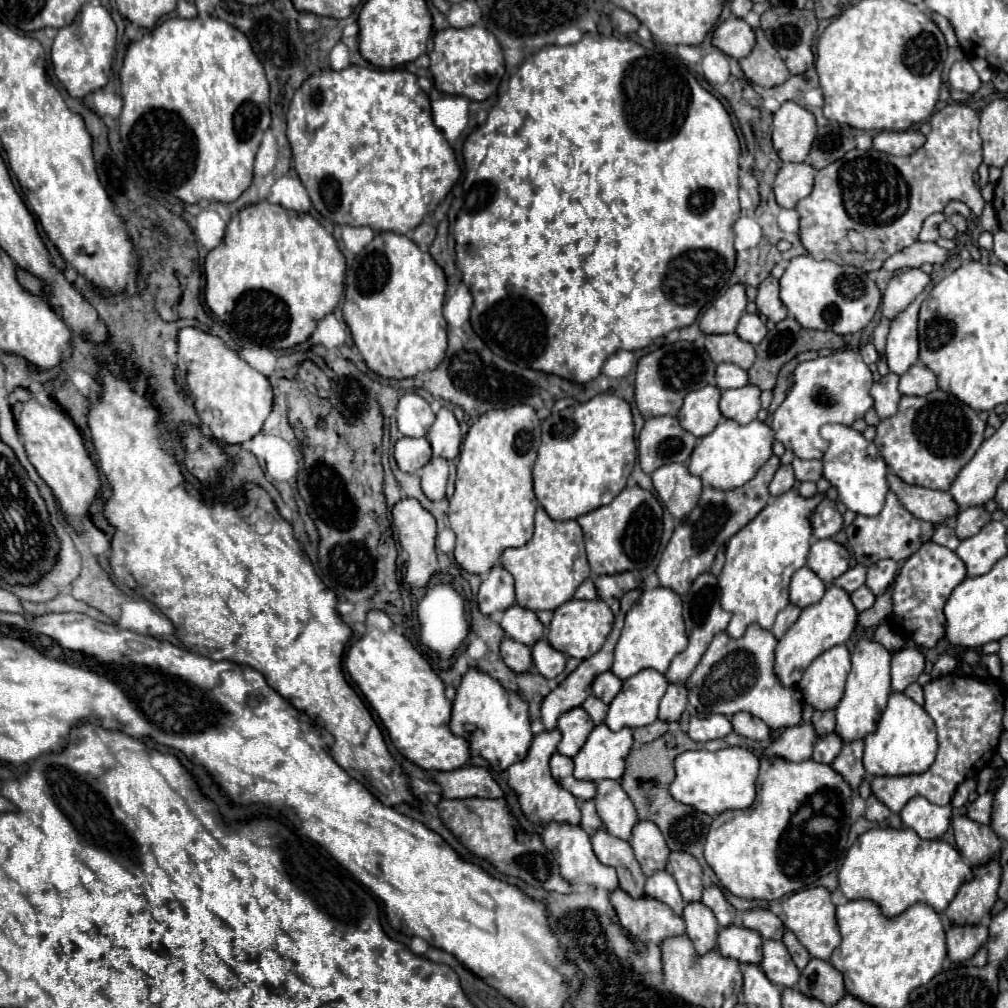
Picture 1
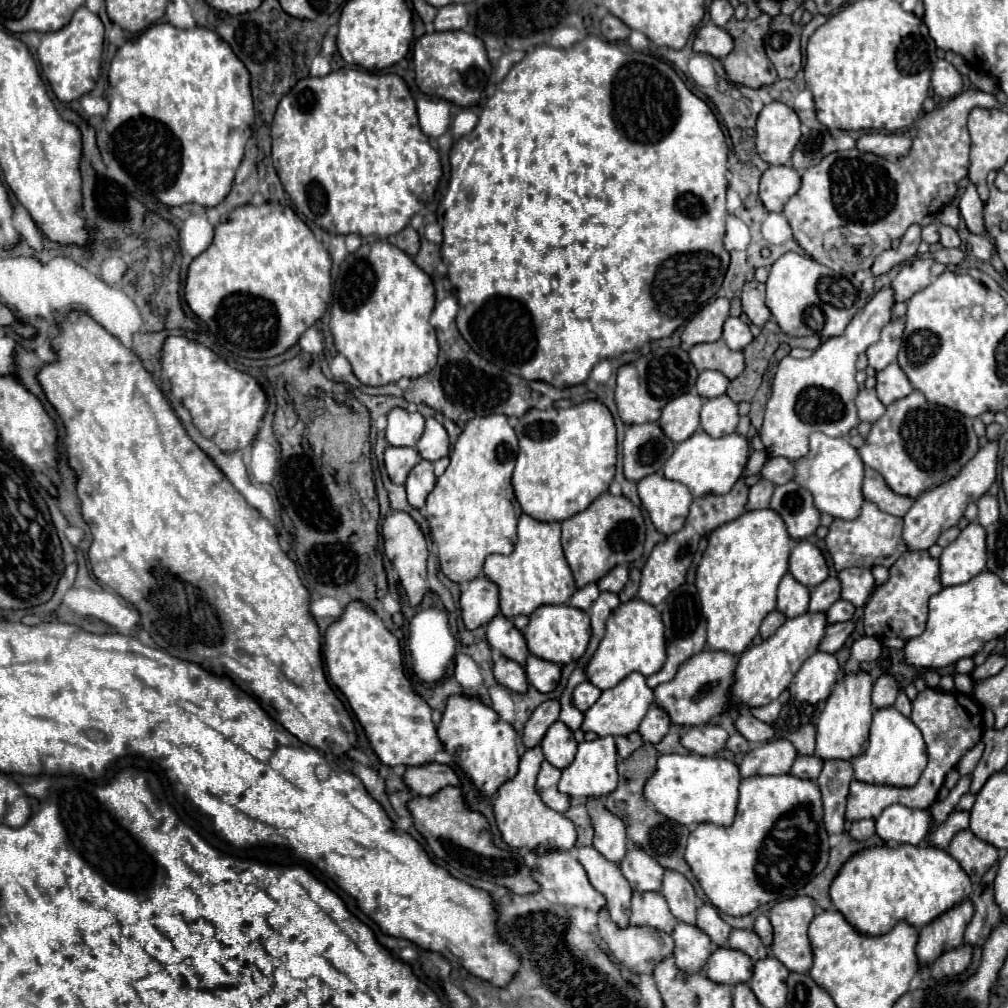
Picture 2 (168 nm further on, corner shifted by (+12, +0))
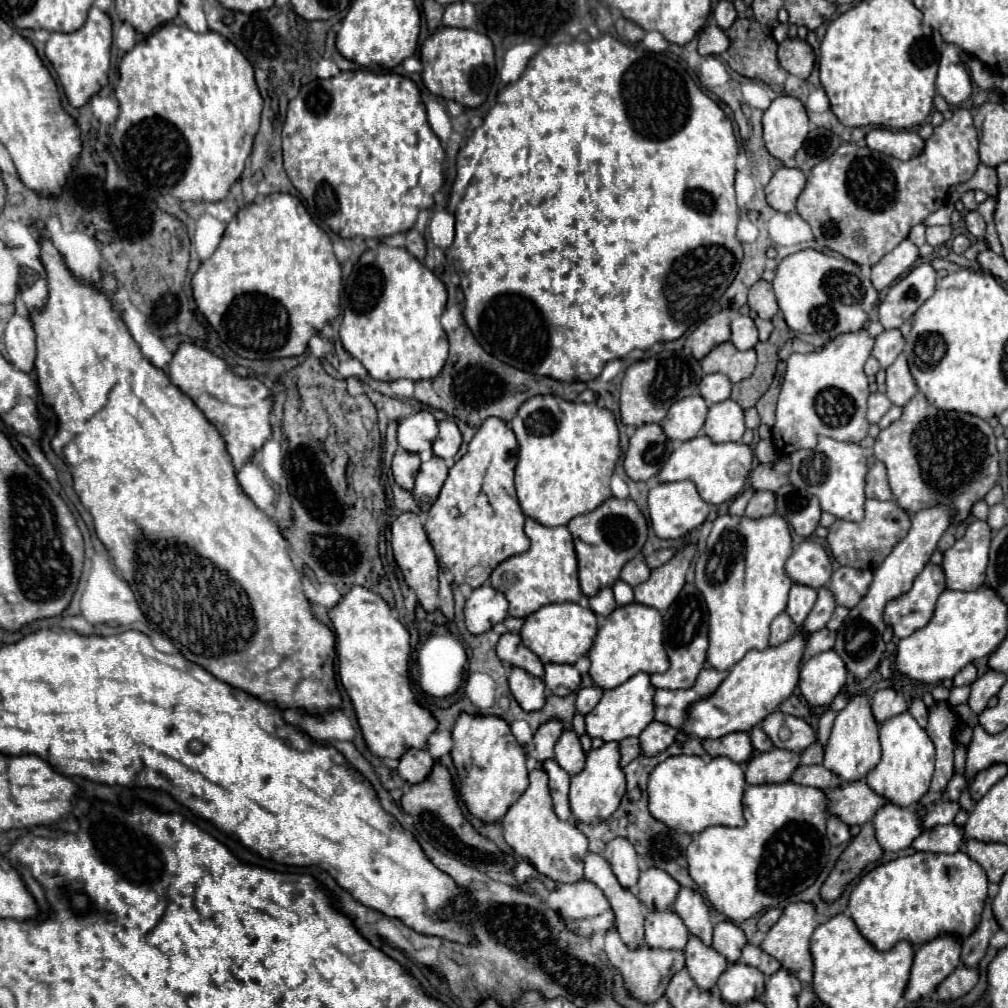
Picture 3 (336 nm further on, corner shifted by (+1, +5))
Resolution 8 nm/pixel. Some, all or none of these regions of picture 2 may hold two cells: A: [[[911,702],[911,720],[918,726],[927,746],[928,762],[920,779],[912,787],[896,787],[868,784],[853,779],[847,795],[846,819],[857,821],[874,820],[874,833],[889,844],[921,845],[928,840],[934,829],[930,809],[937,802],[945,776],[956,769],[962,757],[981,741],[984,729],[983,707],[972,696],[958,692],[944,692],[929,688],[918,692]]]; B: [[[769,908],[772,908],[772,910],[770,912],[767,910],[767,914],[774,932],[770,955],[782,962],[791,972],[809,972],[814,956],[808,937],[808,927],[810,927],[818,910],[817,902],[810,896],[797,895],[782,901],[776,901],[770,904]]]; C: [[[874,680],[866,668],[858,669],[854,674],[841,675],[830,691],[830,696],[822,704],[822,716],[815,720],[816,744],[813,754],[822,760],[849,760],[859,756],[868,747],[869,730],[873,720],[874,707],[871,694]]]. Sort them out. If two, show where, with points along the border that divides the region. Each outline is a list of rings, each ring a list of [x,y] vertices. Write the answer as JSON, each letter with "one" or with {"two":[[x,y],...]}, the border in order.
{"A":{"two":[[928,809],[909,807],[902,803],[891,803],[874,820]]},"B":"one","C":"one"}

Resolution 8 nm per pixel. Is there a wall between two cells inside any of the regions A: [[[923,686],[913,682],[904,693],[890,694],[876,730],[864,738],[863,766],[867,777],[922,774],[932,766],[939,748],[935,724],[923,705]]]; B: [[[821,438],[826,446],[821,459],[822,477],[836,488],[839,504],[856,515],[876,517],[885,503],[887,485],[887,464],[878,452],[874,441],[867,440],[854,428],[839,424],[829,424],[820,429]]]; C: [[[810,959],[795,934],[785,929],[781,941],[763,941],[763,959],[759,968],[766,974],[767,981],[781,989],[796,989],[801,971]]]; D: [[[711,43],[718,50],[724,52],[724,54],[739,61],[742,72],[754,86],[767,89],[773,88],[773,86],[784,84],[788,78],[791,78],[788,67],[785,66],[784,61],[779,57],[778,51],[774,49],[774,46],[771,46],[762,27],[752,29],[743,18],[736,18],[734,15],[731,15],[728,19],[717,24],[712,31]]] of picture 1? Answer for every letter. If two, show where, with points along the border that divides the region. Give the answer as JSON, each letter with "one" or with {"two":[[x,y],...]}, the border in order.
{"A":{"two":[[902,693],[911,697],[922,706]]},"B":"one","C":{"two":[[782,941],[794,965],[800,971]]},"D":{"two":[[754,29],[755,42],[753,47],[745,56],[738,60]]}}

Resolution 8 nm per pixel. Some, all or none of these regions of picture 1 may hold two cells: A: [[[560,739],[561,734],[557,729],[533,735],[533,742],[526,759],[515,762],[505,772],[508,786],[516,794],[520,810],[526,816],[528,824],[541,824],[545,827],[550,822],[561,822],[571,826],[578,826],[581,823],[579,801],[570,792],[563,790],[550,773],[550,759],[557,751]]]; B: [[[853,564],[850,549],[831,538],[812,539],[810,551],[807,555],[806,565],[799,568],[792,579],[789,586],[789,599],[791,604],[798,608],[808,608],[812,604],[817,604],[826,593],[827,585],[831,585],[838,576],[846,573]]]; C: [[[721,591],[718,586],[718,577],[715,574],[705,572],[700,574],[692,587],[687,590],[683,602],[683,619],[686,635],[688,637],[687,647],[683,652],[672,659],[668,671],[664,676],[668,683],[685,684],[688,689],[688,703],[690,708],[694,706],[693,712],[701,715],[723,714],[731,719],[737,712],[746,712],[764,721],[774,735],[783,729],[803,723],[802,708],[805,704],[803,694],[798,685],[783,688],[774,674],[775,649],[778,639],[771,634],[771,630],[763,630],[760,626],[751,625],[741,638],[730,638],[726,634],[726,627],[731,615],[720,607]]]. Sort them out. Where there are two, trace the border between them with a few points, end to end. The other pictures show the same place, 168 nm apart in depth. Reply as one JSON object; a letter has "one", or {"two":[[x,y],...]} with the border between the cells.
{"A":"one","B":{"two":[[805,566],[809,567],[826,585]]},"C":{"two":[[724,631],[720,631],[711,640],[685,683]]}}

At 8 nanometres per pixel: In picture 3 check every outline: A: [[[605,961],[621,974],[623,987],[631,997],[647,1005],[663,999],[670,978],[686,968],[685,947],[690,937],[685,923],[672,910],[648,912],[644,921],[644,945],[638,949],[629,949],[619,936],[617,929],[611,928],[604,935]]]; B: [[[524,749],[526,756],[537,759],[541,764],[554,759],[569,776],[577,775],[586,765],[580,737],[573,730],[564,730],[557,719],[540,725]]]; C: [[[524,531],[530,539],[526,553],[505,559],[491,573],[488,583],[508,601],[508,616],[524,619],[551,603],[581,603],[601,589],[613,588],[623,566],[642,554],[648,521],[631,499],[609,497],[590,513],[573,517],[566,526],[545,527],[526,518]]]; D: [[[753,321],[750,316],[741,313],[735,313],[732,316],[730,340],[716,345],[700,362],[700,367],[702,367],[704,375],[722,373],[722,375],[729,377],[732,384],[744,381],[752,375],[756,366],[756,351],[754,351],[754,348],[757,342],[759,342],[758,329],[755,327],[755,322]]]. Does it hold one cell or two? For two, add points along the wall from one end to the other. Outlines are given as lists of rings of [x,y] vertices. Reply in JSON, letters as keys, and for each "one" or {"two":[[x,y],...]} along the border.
{"A":{"two":[[644,945],[646,944],[651,948],[683,950]]},"B":{"two":[[563,729],[553,747],[554,758]]},"C":{"two":[[566,525],[572,536],[577,561],[578,584],[583,598]]},"D":{"two":[[730,339],[740,350],[753,349]]}}

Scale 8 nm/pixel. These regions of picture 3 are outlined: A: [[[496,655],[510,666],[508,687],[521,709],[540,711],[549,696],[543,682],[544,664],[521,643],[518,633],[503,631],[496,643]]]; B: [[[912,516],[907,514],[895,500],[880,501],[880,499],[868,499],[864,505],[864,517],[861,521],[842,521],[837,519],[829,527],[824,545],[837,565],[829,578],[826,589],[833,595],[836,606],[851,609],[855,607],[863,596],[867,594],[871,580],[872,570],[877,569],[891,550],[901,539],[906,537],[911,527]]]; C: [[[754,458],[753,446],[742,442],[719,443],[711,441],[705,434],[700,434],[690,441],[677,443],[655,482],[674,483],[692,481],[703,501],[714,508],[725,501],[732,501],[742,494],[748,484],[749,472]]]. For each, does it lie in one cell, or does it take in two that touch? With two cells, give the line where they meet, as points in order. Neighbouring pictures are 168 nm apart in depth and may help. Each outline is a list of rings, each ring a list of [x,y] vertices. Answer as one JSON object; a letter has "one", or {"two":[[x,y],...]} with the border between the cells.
{"A":{"two":[[510,668],[517,666],[542,680]]},"B":{"two":[[837,566],[848,565],[871,570]]},"C":"one"}

